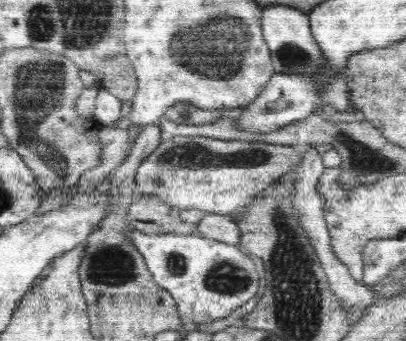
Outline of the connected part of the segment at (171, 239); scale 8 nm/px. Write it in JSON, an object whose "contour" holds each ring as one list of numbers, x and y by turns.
{"contour":[[131,228,128,238,144,257,155,283,171,294,183,320,197,323,229,317,259,291,259,274,251,256,235,245,193,234,146,234]]}

